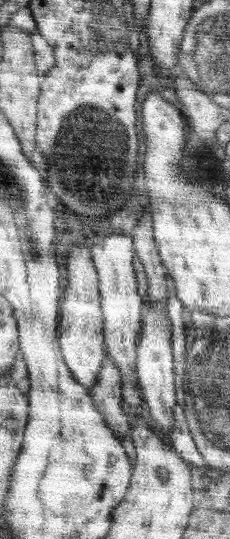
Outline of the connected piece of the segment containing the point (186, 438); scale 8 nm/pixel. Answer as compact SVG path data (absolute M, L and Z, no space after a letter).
M178 406L175 410L175 415L177 417L177 424L173 426L173 434L171 434L171 437L166 436L172 448L181 454L187 462L194 464L203 470L212 468L210 462L199 450L196 438L188 423L186 408Z

